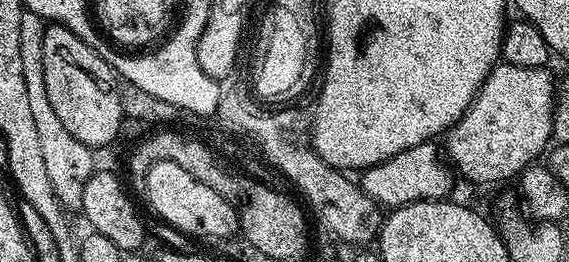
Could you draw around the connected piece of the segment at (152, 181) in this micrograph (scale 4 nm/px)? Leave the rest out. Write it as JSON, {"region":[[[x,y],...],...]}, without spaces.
{"region":[[[157,161],[144,178],[146,201],[150,209],[162,221],[167,221],[174,229],[182,233],[191,233],[194,237],[232,237],[239,232],[237,208],[224,195],[220,195],[212,187],[200,183],[184,167],[177,163]]]}

